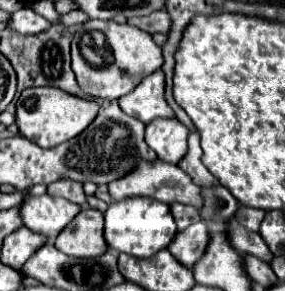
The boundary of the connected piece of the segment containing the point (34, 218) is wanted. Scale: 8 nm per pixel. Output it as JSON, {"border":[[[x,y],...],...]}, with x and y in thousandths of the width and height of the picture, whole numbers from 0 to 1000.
{"border":[[[179,670],[102,677],[67,711],[81,773],[172,821],[193,821],[277,725],[277,704]]]}

